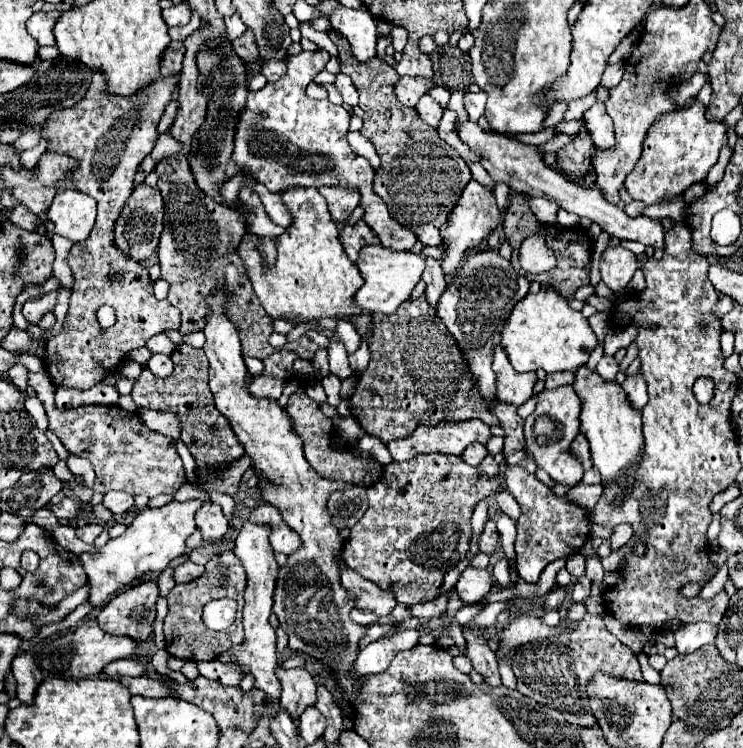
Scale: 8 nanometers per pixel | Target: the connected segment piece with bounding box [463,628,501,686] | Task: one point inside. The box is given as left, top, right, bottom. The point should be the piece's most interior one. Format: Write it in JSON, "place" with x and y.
{"place":[484,661]}

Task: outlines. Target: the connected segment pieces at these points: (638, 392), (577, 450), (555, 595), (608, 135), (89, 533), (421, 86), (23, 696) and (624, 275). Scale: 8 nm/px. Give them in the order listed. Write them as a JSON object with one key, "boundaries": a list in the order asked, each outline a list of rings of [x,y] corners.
{"boundaries":[[[[635,372],[633,376],[627,376],[621,386],[627,392],[627,396],[629,396],[629,400],[635,408],[643,408],[643,404],[649,400],[647,398],[647,382],[645,382],[641,372]]],[[[579,434],[579,436],[571,442],[569,452],[571,452],[571,456],[575,456],[575,458],[583,464],[585,470],[589,470],[589,468],[593,466],[593,462],[591,462],[591,454],[589,454],[589,444],[585,442],[585,436],[583,436],[583,434]]],[[[557,586],[557,588],[553,588],[547,596],[545,596],[545,602],[543,602],[543,606],[545,606],[545,610],[557,610],[559,606],[561,606],[561,602],[565,600],[565,588],[561,588],[561,586]]],[[[595,102],[583,118],[585,126],[591,130],[593,142],[597,148],[601,150],[609,150],[615,146],[615,136],[613,136],[613,120],[609,118],[609,114],[605,112],[605,104],[603,102]]],[[[87,524],[87,526],[83,526],[83,528],[77,528],[75,530],[77,532],[77,538],[81,538],[83,542],[87,542],[87,544],[93,544],[93,540],[103,532],[103,526],[99,526],[99,524]]],[[[405,76],[405,78],[399,78],[395,94],[403,106],[415,106],[419,102],[419,98],[425,96],[433,86],[435,86],[433,80]]],[[[32,652],[19,654],[11,664],[11,672],[13,672],[15,680],[17,680],[17,698],[21,700],[21,704],[33,704],[35,690],[44,680],[35,654]]],[[[609,246],[601,256],[601,280],[609,286],[611,292],[625,290],[635,270],[635,254],[631,250],[625,250],[623,246]]]]}

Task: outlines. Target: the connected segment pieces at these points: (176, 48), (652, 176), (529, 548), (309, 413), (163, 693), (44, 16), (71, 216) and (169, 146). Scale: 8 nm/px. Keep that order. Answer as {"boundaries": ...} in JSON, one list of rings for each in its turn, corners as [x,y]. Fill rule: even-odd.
{"boundaries":[[[[171,42],[171,46],[167,48],[167,52],[161,60],[161,74],[163,76],[181,74],[183,56],[185,56],[185,44],[183,42]]],[[[695,100],[689,110],[675,110],[659,116],[657,124],[653,124],[649,136],[645,138],[641,158],[625,180],[625,188],[633,200],[641,200],[645,204],[661,204],[663,200],[681,196],[687,188],[707,178],[725,144],[725,126],[721,122],[709,122],[699,100]]],[[[521,466],[505,468],[505,486],[515,496],[521,506],[521,516],[517,518],[517,540],[515,540],[515,554],[517,554],[517,572],[529,584],[539,580],[543,568],[553,562],[555,558],[571,556],[581,550],[581,546],[589,540],[589,512],[573,506],[567,498],[557,498],[545,484],[541,484],[535,474],[527,472]]],[[[301,388],[299,394],[293,394],[289,398],[289,404],[287,404],[287,414],[291,416],[293,420],[293,428],[297,430],[297,434],[303,438],[303,444],[305,444],[305,458],[307,462],[311,464],[311,468],[315,472],[319,472],[323,478],[329,478],[329,480],[343,480],[343,482],[361,482],[361,476],[365,472],[361,472],[361,468],[365,468],[365,464],[361,464],[361,460],[357,460],[349,448],[343,448],[341,452],[337,452],[337,448],[331,448],[331,440],[335,436],[335,430],[331,426],[331,420],[319,410],[319,404],[315,404],[307,394],[305,390]]],[[[141,676],[141,678],[119,678],[119,682],[123,682],[131,694],[141,694],[141,696],[147,696],[147,698],[175,696],[169,686],[165,688],[163,682],[147,678],[147,676]]],[[[61,10],[37,12],[29,18],[27,30],[29,30],[29,34],[33,34],[33,38],[39,42],[39,46],[55,46],[53,26],[59,18],[61,18]]],[[[77,190],[57,192],[53,198],[47,218],[55,224],[55,234],[69,238],[71,242],[83,242],[95,224],[97,204],[91,196]]],[[[167,132],[163,136],[159,136],[155,148],[153,148],[153,158],[155,162],[161,160],[161,156],[169,156],[169,152],[177,152],[177,148],[181,148],[181,144],[177,144],[177,140],[173,140],[173,136],[169,136]]]]}

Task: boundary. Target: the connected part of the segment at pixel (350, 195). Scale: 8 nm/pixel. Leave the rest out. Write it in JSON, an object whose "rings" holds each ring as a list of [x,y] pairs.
{"rings":[[[321,186],[319,192],[325,196],[329,204],[329,212],[335,222],[345,222],[349,214],[359,206],[359,190],[343,188],[343,186]]]}

